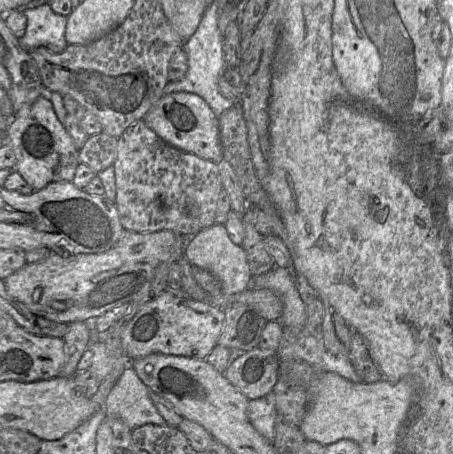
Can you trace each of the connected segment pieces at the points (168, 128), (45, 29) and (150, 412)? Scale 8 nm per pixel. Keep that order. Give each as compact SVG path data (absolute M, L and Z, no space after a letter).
M174 92L163 95L143 118L145 124L169 145L206 160L218 163L223 159L220 141L219 117L198 95Z
M44 4L37 8L24 9L22 12L27 18L27 26L19 43L26 51L47 47L65 38L67 17L53 12L50 5Z
M128 367L122 373L112 388L105 408L106 416L119 418L130 429L145 424L166 424L150 398L150 390L132 367Z

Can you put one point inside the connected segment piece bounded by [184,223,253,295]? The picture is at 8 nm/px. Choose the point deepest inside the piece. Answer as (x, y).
(211, 248)

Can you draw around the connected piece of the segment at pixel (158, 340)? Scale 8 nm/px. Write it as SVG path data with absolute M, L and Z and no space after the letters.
M165 290L144 304L129 321L122 334L122 344L131 360L152 353L204 360L217 345L224 321L223 309L190 297L177 297Z

